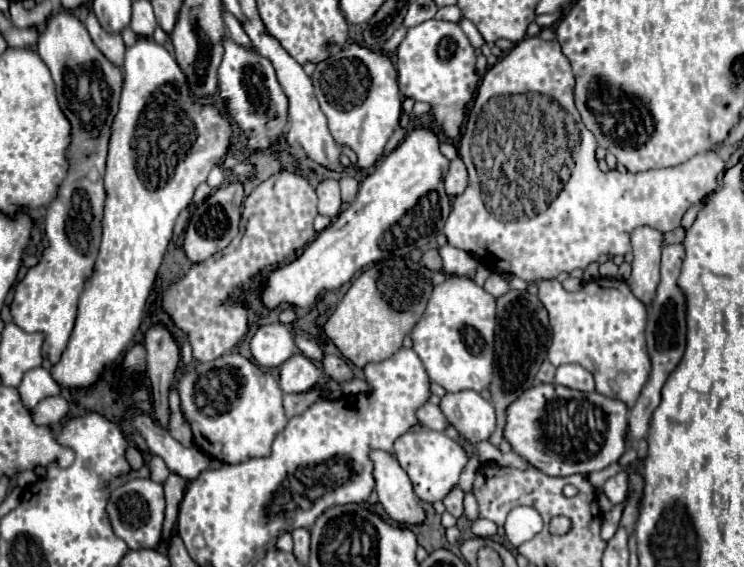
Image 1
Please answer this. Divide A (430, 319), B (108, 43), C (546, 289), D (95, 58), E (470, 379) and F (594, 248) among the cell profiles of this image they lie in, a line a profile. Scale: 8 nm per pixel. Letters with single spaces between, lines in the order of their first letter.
A E
B
C
D
F

